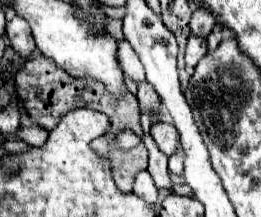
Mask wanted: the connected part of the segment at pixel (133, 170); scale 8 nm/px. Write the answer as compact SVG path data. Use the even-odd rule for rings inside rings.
M105 136L97 142L95 152L101 154L103 158L107 158L111 162L113 168L113 180L117 184L119 190L129 192L133 188L133 176L141 170L147 168L147 148L145 144L137 144L133 150L129 152L117 152L105 146Z

